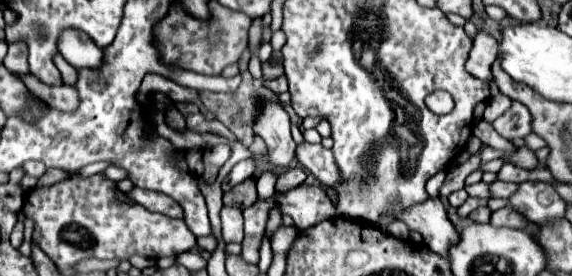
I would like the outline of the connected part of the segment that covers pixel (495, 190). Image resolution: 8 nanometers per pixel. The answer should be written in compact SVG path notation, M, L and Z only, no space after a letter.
M494 181L494 183L490 183L490 195L492 195L492 197L510 197L516 187L518 187L518 185L514 185L514 183Z

